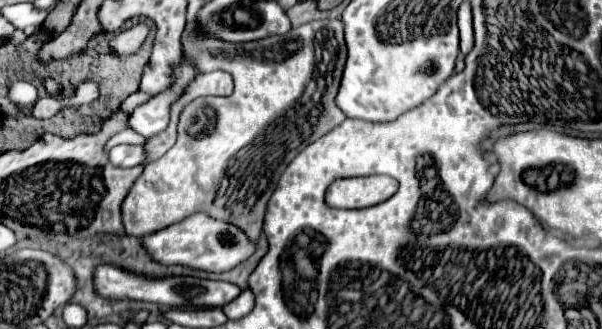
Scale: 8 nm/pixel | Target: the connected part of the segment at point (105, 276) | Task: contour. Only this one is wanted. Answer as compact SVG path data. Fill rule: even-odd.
M103 262L103 264L95 266L93 288L95 288L95 294L101 296L103 300L111 300L111 302L115 302L115 300L143 300L143 302L153 302L159 306L169 306L169 308L181 308L181 306L221 308L241 294L241 288L235 284L229 284L229 282L203 280L203 278L195 278L195 276L155 278L155 276L131 272L127 268L111 264L111 262Z

